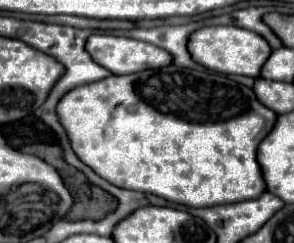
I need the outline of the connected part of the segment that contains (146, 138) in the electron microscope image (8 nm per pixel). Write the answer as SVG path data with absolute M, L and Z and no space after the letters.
M170 65L132 75L110 75L104 81L80 85L66 93L58 103L58 117L76 155L116 187L152 193L186 207L238 203L256 199L266 191L256 149L272 131L276 113L258 101L254 89L234 85L222 73Z

